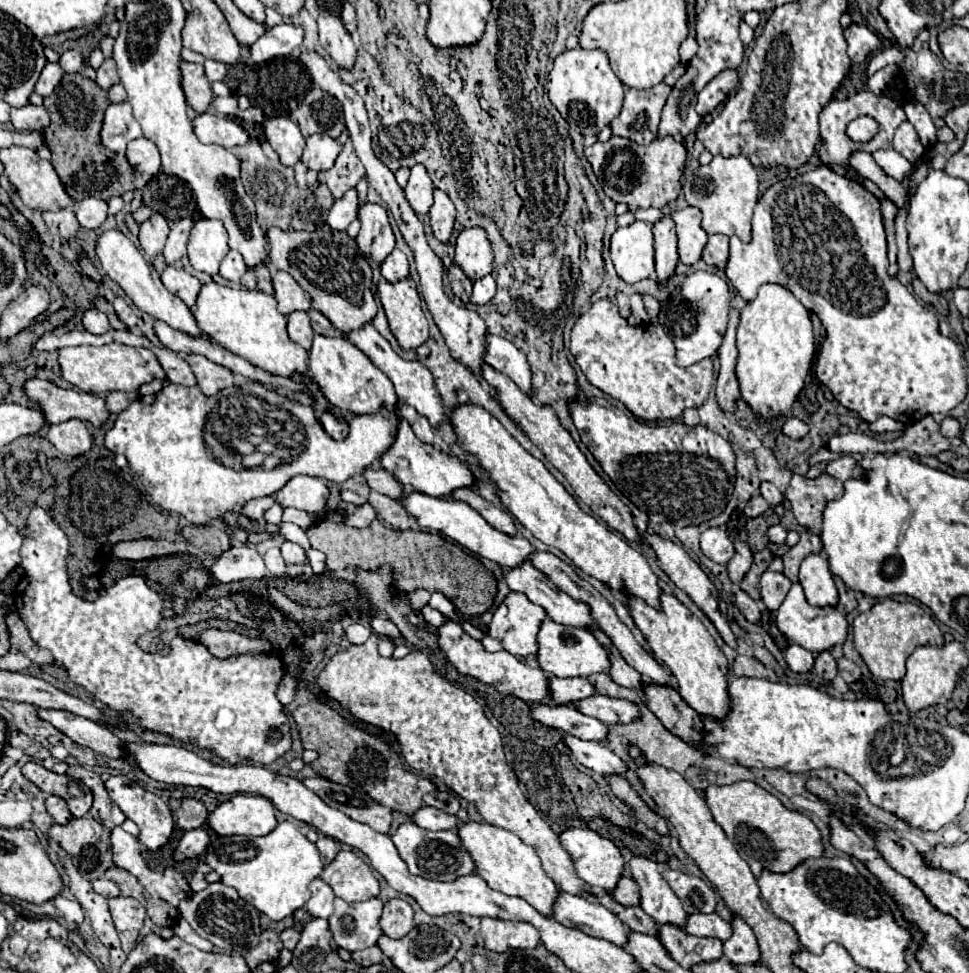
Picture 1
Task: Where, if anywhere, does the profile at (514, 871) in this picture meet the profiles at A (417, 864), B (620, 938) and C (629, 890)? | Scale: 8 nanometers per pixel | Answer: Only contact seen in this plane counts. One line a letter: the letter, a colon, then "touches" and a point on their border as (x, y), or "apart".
A: touches (466, 850)
B: touches (554, 904)
C: apart

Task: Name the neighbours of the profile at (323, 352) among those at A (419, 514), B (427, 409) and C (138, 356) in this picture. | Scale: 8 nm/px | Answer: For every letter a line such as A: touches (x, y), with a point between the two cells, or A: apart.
A: apart
B: touches (374, 364)
C: apart

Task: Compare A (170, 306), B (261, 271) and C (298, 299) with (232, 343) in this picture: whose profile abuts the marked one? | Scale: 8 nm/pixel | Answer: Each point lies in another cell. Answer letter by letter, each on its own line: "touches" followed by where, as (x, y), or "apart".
A: touches (196, 321)
B: touches (264, 291)
C: touches (277, 308)

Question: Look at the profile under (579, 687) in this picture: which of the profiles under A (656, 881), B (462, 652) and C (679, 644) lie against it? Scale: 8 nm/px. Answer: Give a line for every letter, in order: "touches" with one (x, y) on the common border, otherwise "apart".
A: apart
B: touches (548, 693)
C: apart

